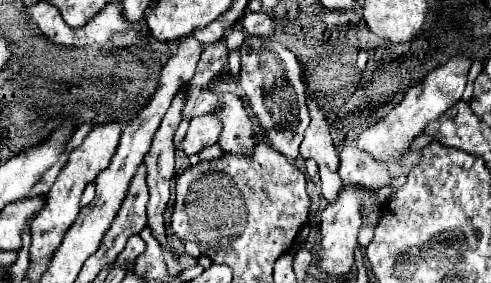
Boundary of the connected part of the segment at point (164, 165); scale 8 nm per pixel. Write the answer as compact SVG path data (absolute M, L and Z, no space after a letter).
M184 84L182 86L182 90L180 90L180 94L172 100L172 106L168 108L168 112L164 114L164 118L162 118L162 124L160 124L160 128L156 130L156 134L154 134L154 140L152 140L152 146L150 146L150 150L148 150L148 154L144 156L144 162L146 162L146 184L148 184L148 192L150 192L150 200L148 200L148 228L152 230L152 236L160 242L160 246L162 246L162 250L166 250L166 252L170 252L176 260L178 260L178 254L172 250L172 246L168 244L168 240L166 240L166 228L164 228L164 210L166 210L166 204L168 204L168 198L170 198L170 180L172 180L172 176L174 176L174 132L176 132L176 128L178 128L178 124L180 124L180 118L182 118L182 108L184 108L184 104L186 104L186 90L188 88L188 84Z

